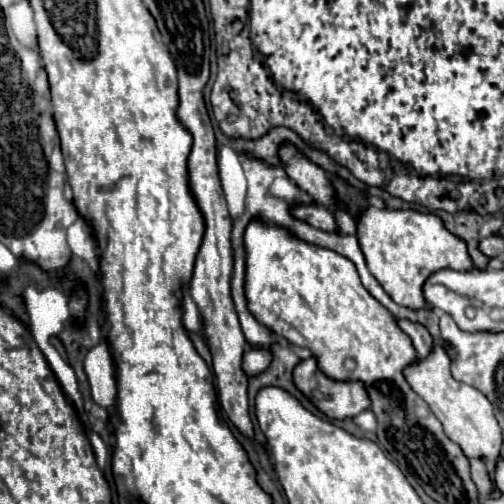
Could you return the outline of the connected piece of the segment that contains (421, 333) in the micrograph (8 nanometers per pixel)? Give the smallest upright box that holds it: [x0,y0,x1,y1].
[396,318,434,356]

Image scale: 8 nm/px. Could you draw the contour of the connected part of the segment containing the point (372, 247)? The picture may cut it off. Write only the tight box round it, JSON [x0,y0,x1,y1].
[356,206,472,308]

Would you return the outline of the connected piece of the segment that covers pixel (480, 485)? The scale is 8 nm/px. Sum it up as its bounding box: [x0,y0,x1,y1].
[468,458,492,496]

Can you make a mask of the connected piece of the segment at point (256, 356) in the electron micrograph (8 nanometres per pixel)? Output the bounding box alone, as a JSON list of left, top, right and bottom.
[242,346,272,376]

